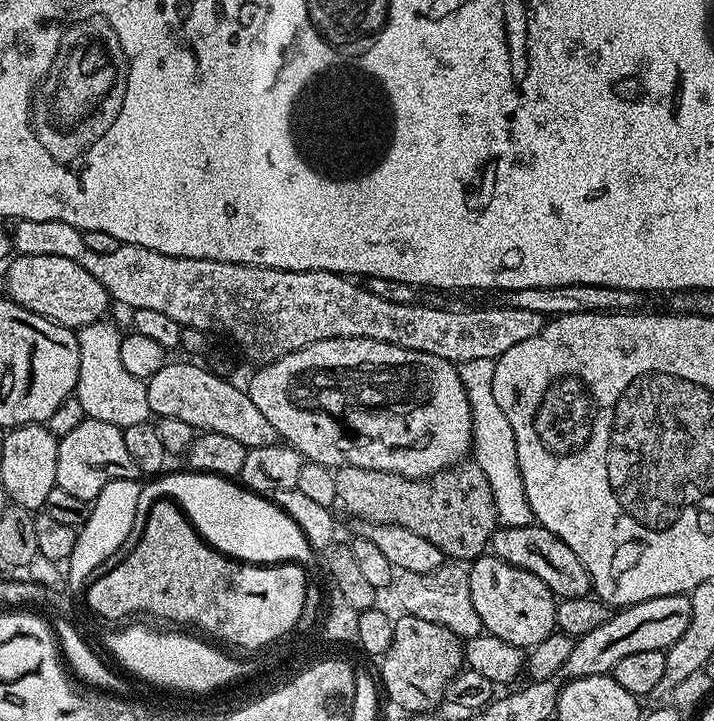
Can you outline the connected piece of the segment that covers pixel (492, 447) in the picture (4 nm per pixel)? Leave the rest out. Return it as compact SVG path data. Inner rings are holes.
M474 358L474 362L459 365L462 386L472 410L472 446L471 455L474 462L486 474L490 490L494 494L497 521L506 528L521 528L533 523L534 517L530 502L526 496L526 486L522 484L522 474L518 470L518 454L514 442L514 430L510 418L502 414L502 406L494 402L494 366L490 358ZM476 455L476 456L475 456Z

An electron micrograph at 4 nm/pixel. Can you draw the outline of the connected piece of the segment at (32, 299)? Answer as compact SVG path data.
M34 254L33 256L13 255L7 261L8 292L7 299L18 306L38 314L42 318L52 320L64 328L79 330L94 322L105 319L110 297L108 291L87 272L78 262L70 262L70 258L51 256L50 254Z

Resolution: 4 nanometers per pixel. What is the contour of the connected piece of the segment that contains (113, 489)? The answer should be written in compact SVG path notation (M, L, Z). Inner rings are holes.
M119 479L104 486L96 496L85 523L77 533L74 550L66 562L64 573L68 590L78 592L83 587L85 589L89 580L104 566L102 564L106 561L109 563L129 543L128 538L135 531L135 511L142 488L143 483L139 479Z

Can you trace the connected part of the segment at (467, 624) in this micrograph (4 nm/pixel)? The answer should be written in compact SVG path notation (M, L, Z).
M445 562L441 568L430 574L400 572L394 580L395 592L396 600L400 603L399 611L403 615L446 626L446 630L454 630L454 634L465 641L470 641L484 632L482 618L478 616L478 610L474 608L474 601L470 596L468 568L459 563Z

